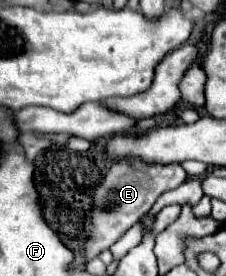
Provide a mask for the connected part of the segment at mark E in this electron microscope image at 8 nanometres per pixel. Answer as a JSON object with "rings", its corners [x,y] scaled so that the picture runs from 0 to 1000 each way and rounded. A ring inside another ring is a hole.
{"rings":[[[544,580],[518,601],[500,594],[465,630],[456,659],[412,688],[412,754],[403,754],[403,833],[394,862],[367,884],[367,920],[385,942],[438,928],[438,913],[473,906],[509,884],[597,804],[624,797],[633,775],[668,761],[695,717],[730,688],[765,688],[819,659],[819,616],[801,594],[748,601],[642,601],[606,580]]]}

